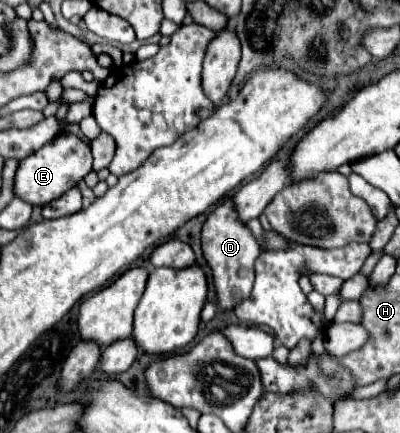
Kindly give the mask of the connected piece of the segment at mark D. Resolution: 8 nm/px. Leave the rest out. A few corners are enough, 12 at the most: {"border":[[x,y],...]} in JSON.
{"border":[[229,198],[205,222],[203,256],[217,306],[251,294],[261,254]]}

